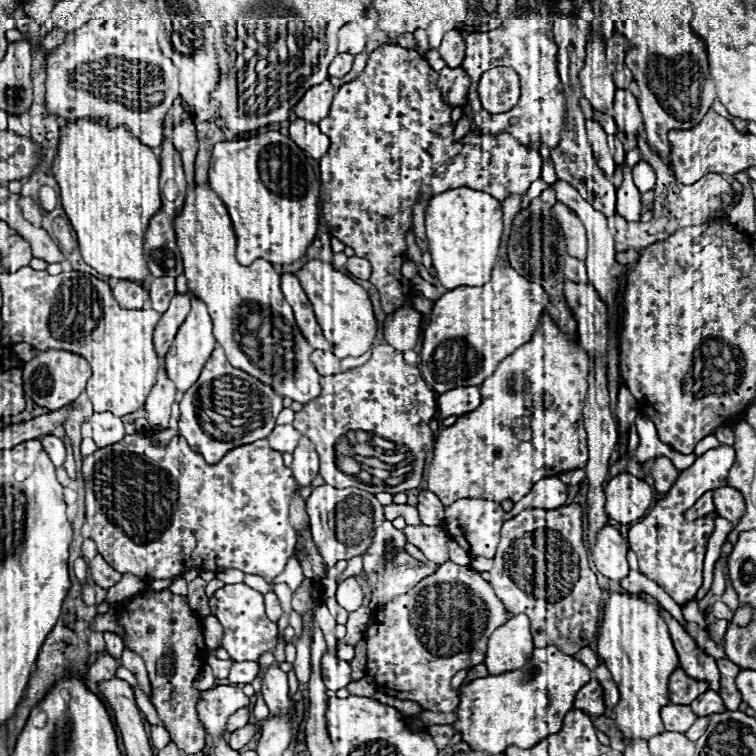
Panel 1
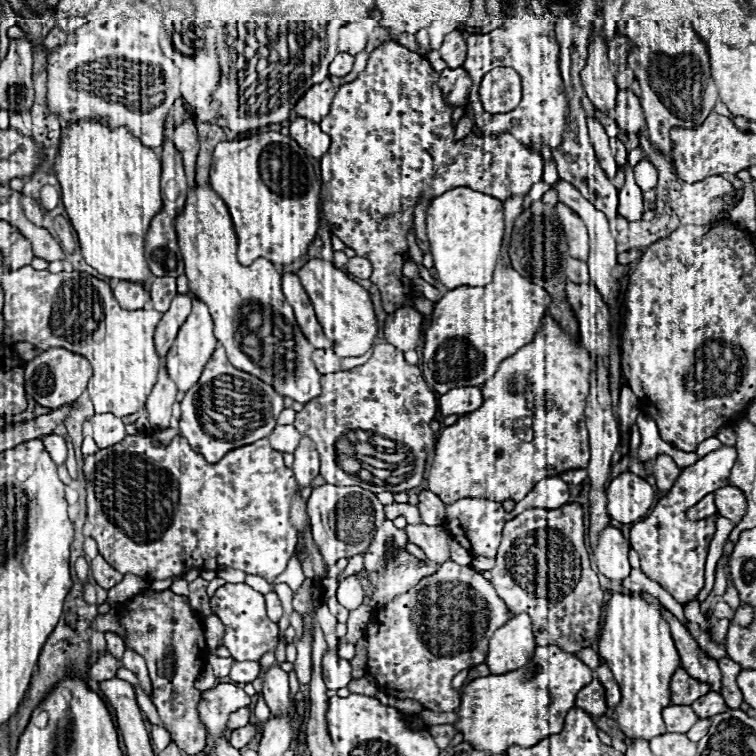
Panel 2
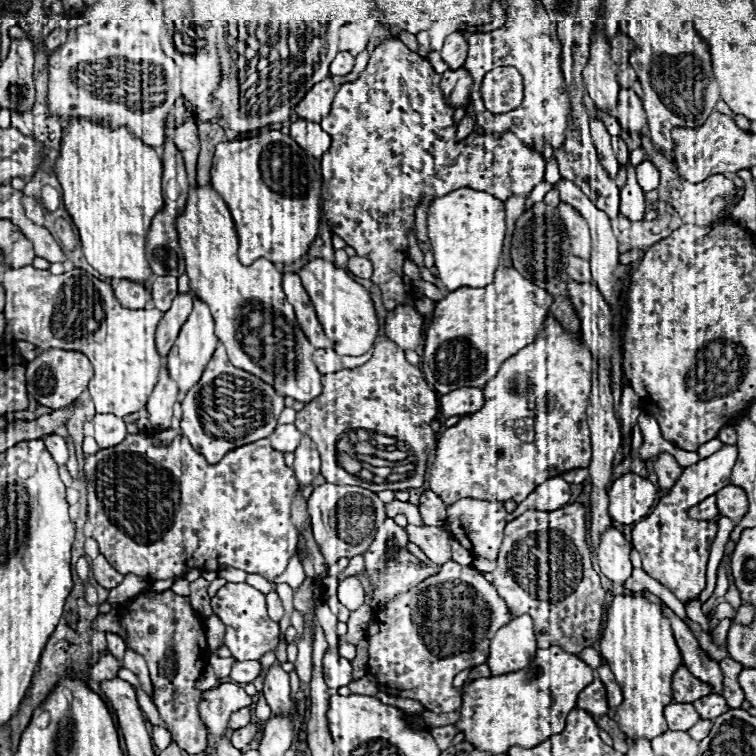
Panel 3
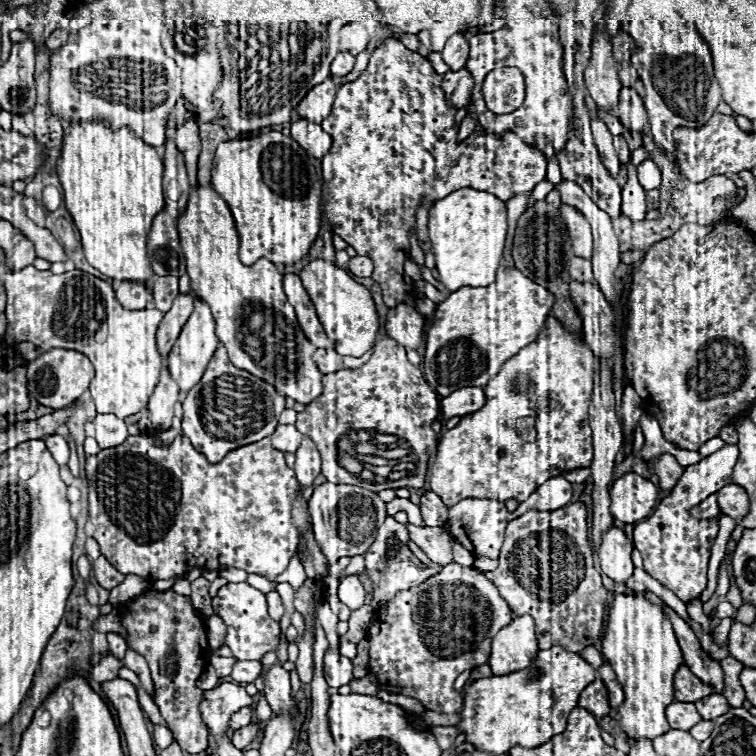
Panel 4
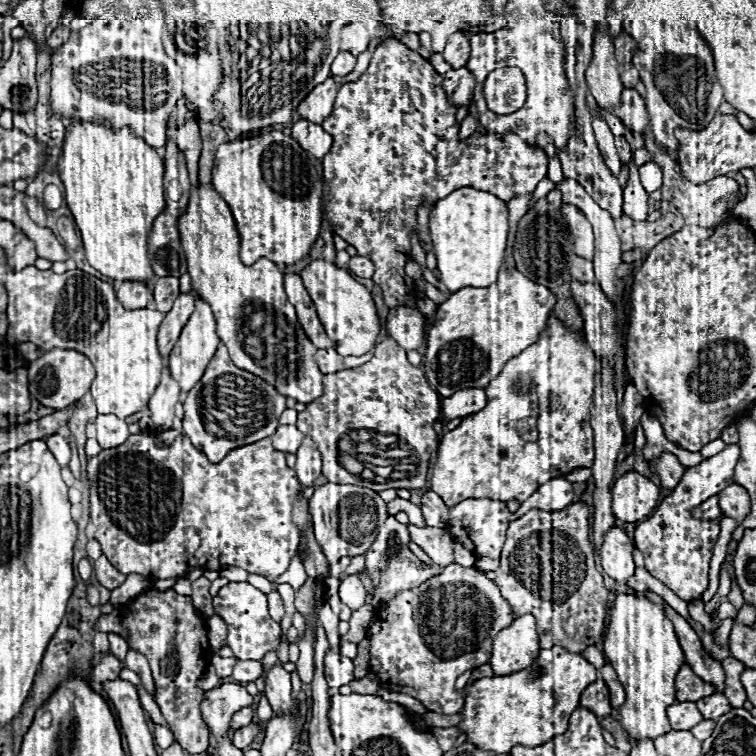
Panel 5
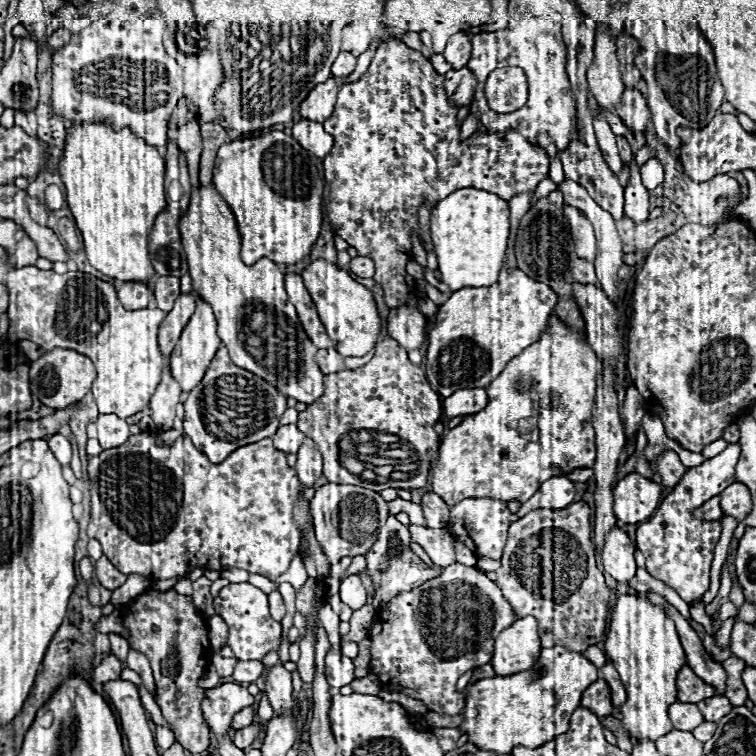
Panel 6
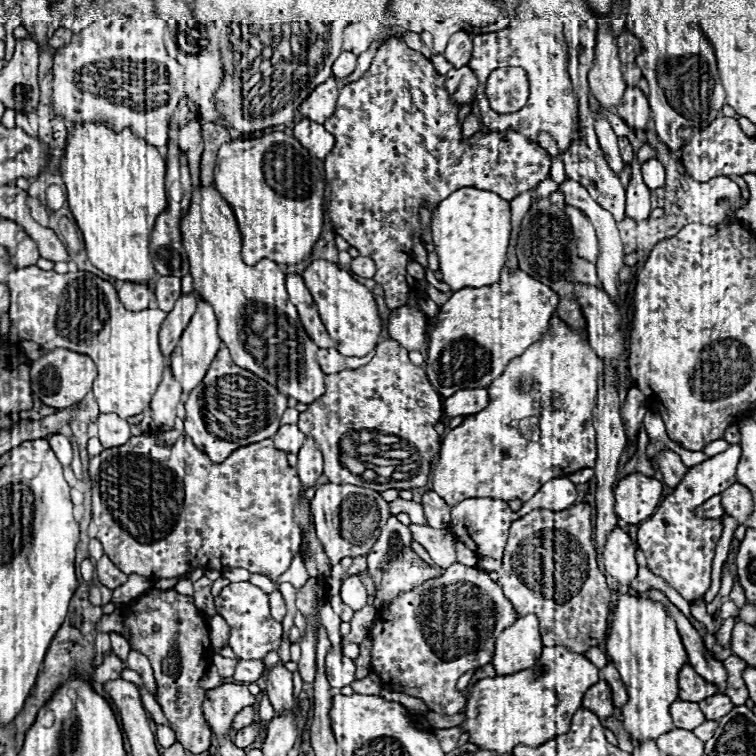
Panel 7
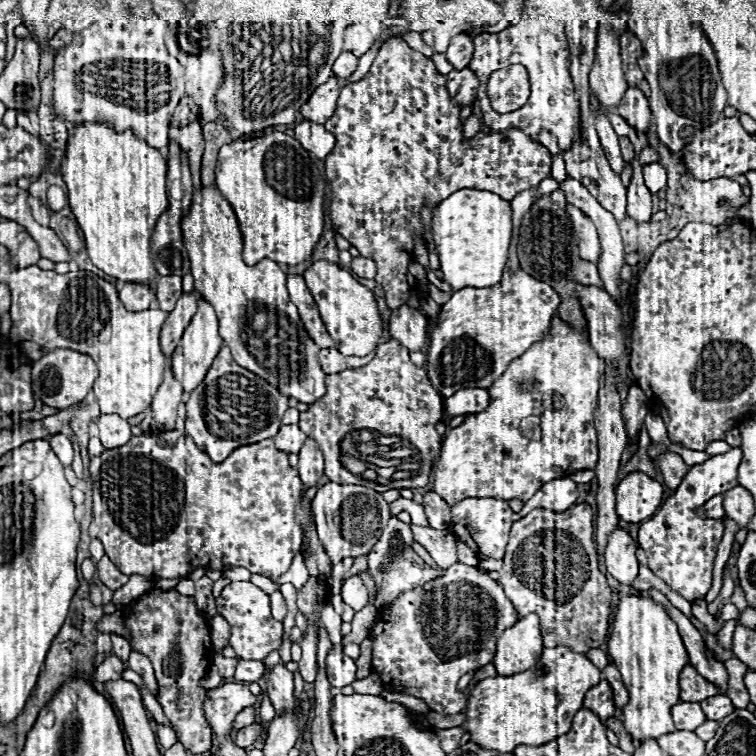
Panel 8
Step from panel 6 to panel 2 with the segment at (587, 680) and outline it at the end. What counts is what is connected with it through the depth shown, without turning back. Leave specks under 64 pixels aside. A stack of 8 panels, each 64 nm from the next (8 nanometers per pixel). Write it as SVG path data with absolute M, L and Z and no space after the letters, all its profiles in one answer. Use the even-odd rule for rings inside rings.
M558 646L550 648L550 710L548 710L548 722L552 722L552 734L558 734L562 730L562 724L566 718L566 712L574 708L576 692L584 688L592 680L592 670L582 664L574 654L562 652ZM520 668L498 676L490 674L462 686L462 704L458 708L458 722L454 728L464 734L464 742L468 740L474 750L504 754L510 744L530 748L550 734L548 730L538 730L538 688L530 680L528 672L528 668Z

